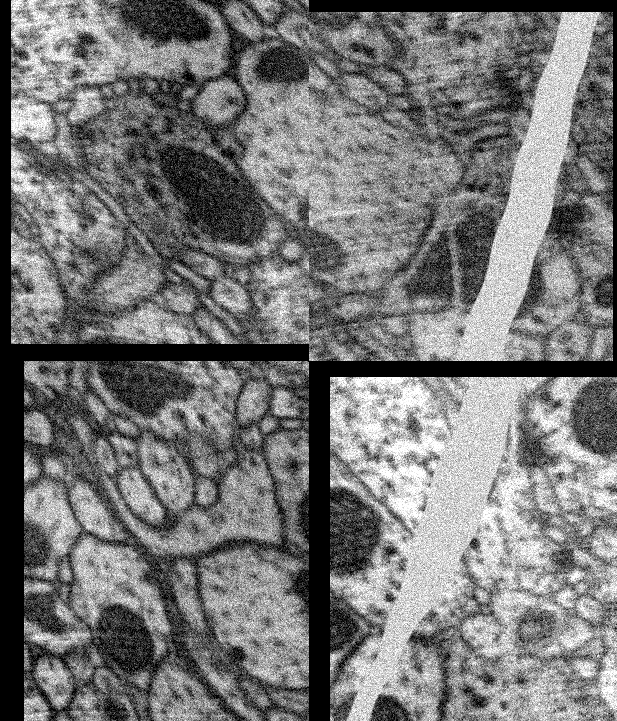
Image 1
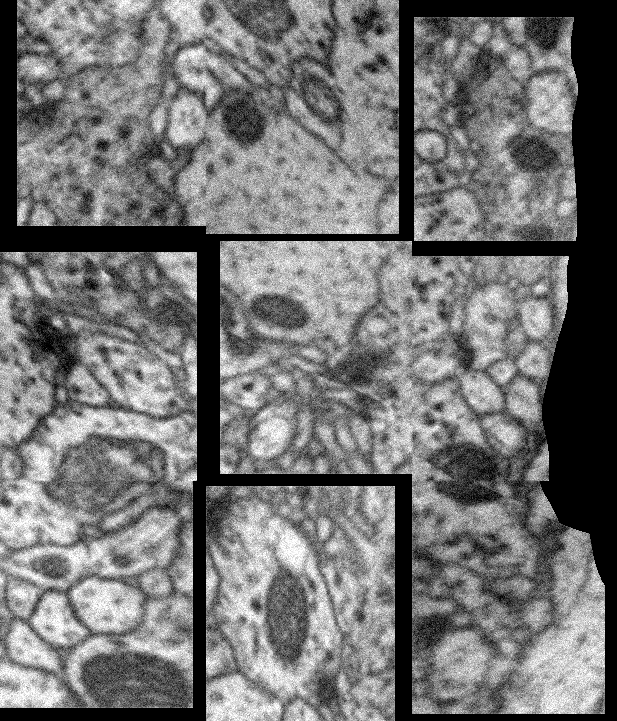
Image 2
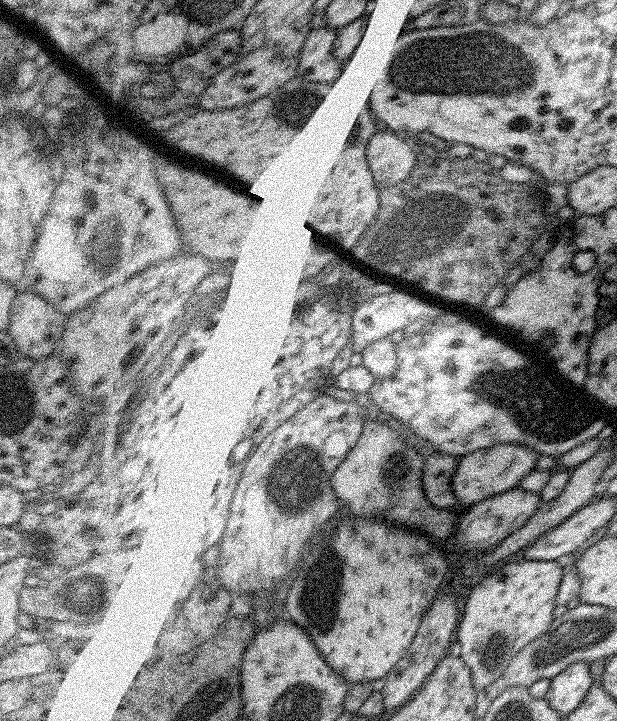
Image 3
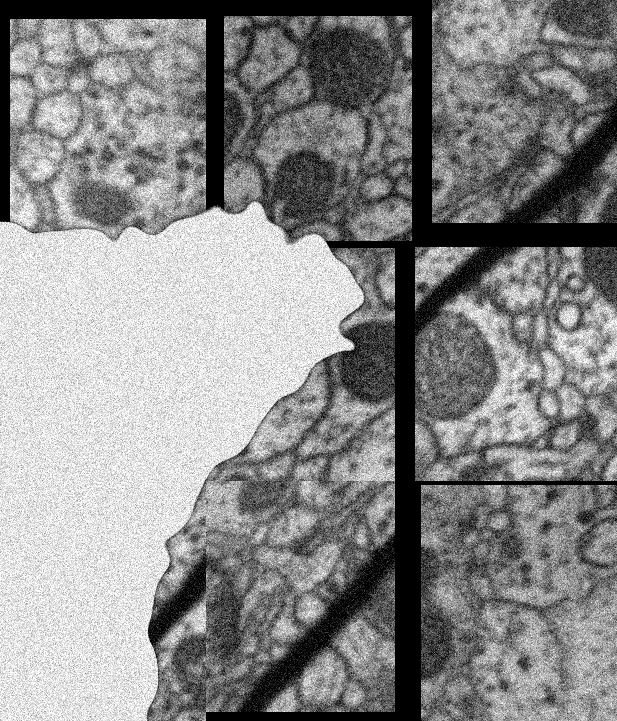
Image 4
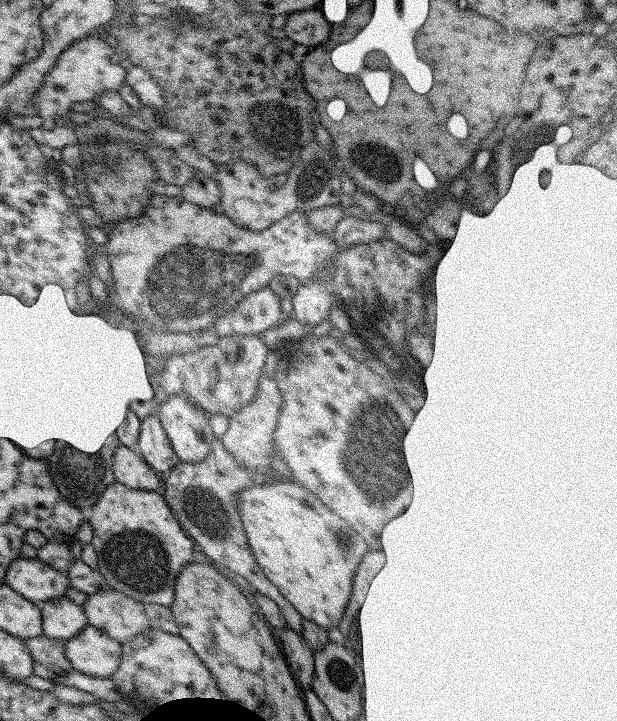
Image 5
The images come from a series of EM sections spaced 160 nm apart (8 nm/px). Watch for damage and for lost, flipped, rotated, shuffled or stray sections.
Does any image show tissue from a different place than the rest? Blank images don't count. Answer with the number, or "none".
none

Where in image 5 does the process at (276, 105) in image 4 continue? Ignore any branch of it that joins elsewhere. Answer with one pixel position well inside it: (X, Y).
(128, 467)

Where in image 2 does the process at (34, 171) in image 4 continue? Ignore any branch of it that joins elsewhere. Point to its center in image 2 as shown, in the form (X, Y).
(507, 435)

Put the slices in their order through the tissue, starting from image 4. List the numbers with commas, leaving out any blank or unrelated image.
4, 2, 5, 1, 3

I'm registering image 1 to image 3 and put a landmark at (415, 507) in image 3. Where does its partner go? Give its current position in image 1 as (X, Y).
(213, 515)

